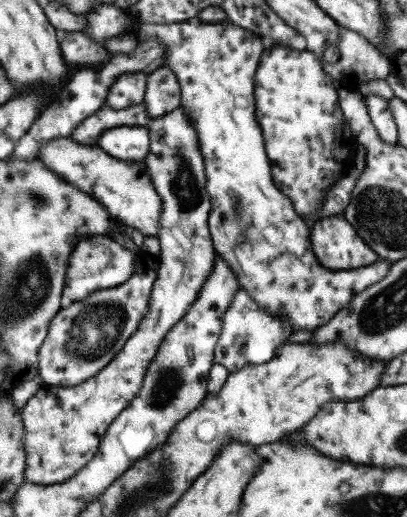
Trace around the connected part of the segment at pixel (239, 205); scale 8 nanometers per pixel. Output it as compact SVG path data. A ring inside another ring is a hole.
M197 16L173 24L147 24L137 22L137 34L135 35L136 41L145 41L145 39L155 39L164 46L164 53L162 54L162 61L160 66L168 68L176 78L180 88L180 107L183 112L186 112L188 118L192 122L192 127L195 129L199 152L203 159L204 164L204 189L207 191L208 199L211 203L210 211L208 212L208 231L212 241L212 246L214 252L219 254L221 258L225 259L227 262L227 268L231 268L231 272L235 274L237 282L239 282L239 289L245 289L253 298L253 302L267 314L271 316L277 316L277 318L288 320L292 329L295 331L301 329L312 330L325 324L329 319L333 318L334 314L339 312L341 308L347 307L349 300L355 296L358 292L364 291L368 286L376 284L379 280L382 280L387 274L391 262L387 259L377 259L374 264L369 264L369 266L363 266L357 269L348 269L345 271L333 271L321 267L315 259L315 255L311 251L310 240L309 240L309 228L302 221L301 216L295 214L294 208L292 207L292 202L285 196L279 189L273 184L270 164L267 160L267 155L264 151L264 140L262 137L262 132L260 126L258 125L257 119L254 113L254 86L253 78L259 64L259 57L262 53L262 44L255 38L253 33L249 33L244 28L235 26L231 24L229 20L222 20L221 22L213 23L203 23Z

